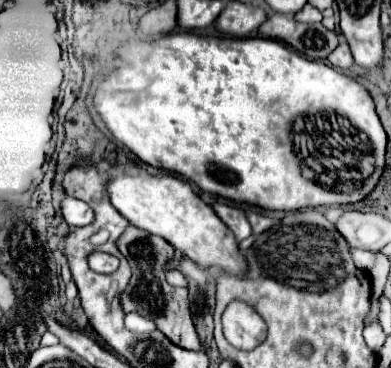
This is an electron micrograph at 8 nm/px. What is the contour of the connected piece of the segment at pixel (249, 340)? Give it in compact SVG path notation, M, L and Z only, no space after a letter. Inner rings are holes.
M232 301L228 305L228 321L222 321L222 325L228 343L236 349L250 351L266 339L264 319L252 307L240 301Z

